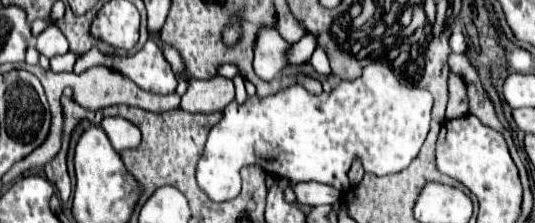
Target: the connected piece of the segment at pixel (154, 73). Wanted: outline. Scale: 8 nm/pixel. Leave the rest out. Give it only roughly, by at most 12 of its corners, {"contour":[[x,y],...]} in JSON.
{"contour":[[150,39],[134,55],[90,49],[78,57],[78,75],[112,67],[150,93],[178,85],[170,63]]}

